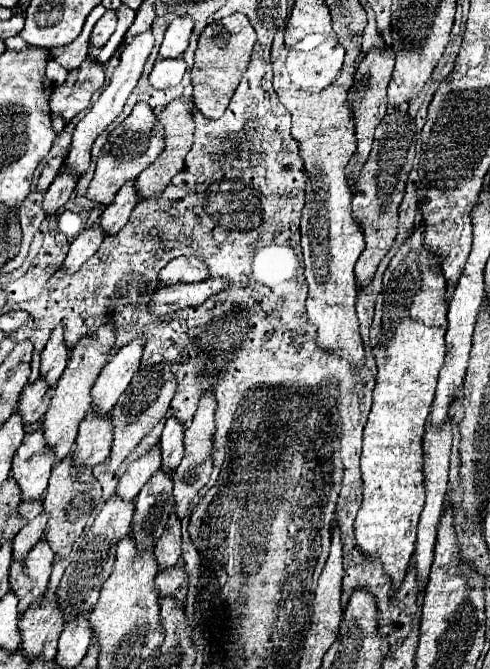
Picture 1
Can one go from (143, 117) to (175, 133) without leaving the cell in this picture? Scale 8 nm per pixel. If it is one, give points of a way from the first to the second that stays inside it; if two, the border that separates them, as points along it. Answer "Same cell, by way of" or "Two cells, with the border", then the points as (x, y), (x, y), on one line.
Two cells, with the border (135, 181), (162, 153), (163, 145), (165, 145), (165, 132), (157, 117)

